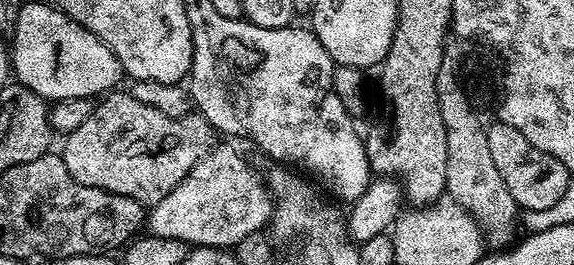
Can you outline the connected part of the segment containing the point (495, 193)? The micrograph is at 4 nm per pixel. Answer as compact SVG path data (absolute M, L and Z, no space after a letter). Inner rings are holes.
M451 55L445 56L436 76L438 87L438 107L442 111L442 123L446 123L446 183L447 196L453 197L476 221L481 234L492 245L504 247L513 240L512 228L518 225L518 206L514 195L506 191L494 158L490 156L488 130L478 123L478 116L470 112L460 85L456 85L456 65ZM517 213L517 217L516 217ZM508 241L508 242L507 242Z

